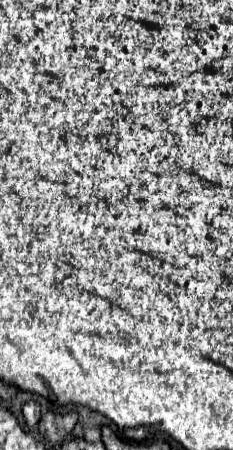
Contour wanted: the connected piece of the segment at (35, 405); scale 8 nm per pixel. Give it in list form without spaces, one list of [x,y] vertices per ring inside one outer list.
[[[28,401],[28,403],[24,403],[22,413],[24,413],[26,425],[28,425],[30,429],[36,427],[38,421],[40,421],[40,403],[38,403],[38,401]]]

